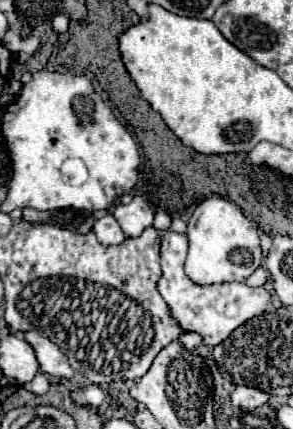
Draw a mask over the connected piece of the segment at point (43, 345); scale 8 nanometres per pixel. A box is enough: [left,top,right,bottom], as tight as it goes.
[23,332,75,380]

